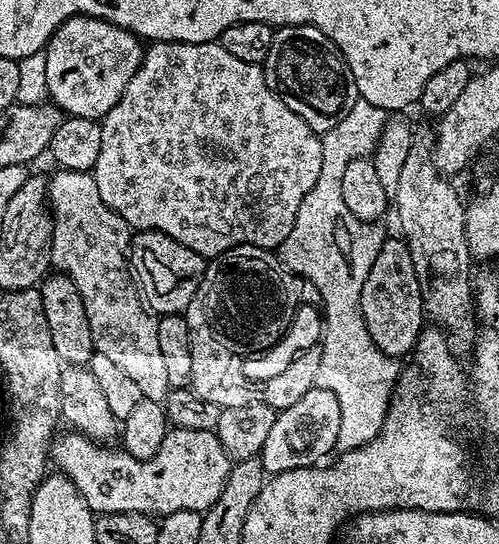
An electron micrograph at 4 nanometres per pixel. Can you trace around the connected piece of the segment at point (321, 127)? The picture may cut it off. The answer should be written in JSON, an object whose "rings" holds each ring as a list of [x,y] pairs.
{"rings":[[[313,26],[279,27],[273,33],[270,56],[266,56],[262,69],[266,84],[280,97],[282,104],[286,104],[286,108],[290,108],[290,112],[294,112],[294,116],[302,116],[302,120],[306,120],[309,128],[319,135],[334,128],[350,111],[358,97],[356,85],[349,75],[344,57],[336,50],[334,43],[322,31]]]}

